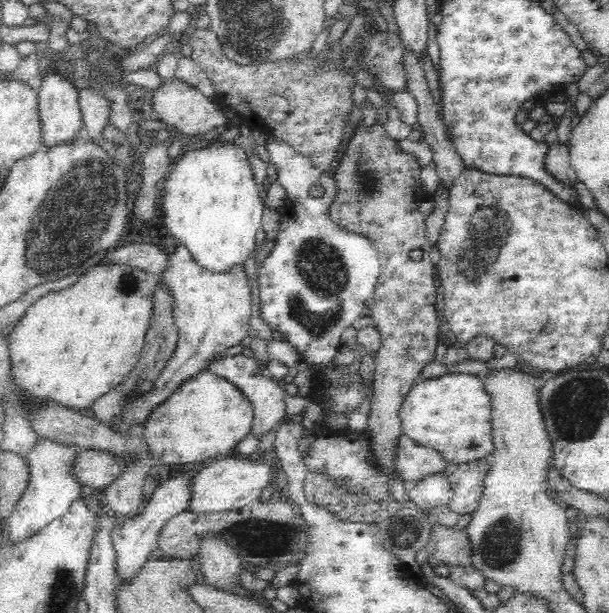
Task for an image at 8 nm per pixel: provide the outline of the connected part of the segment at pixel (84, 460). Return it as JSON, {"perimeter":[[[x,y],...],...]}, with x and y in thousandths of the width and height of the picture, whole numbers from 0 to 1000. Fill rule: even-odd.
{"perimeter":[[[135,732],[122,754],[122,772],[141,801],[174,796],[204,773],[205,742],[177,734]]]}

